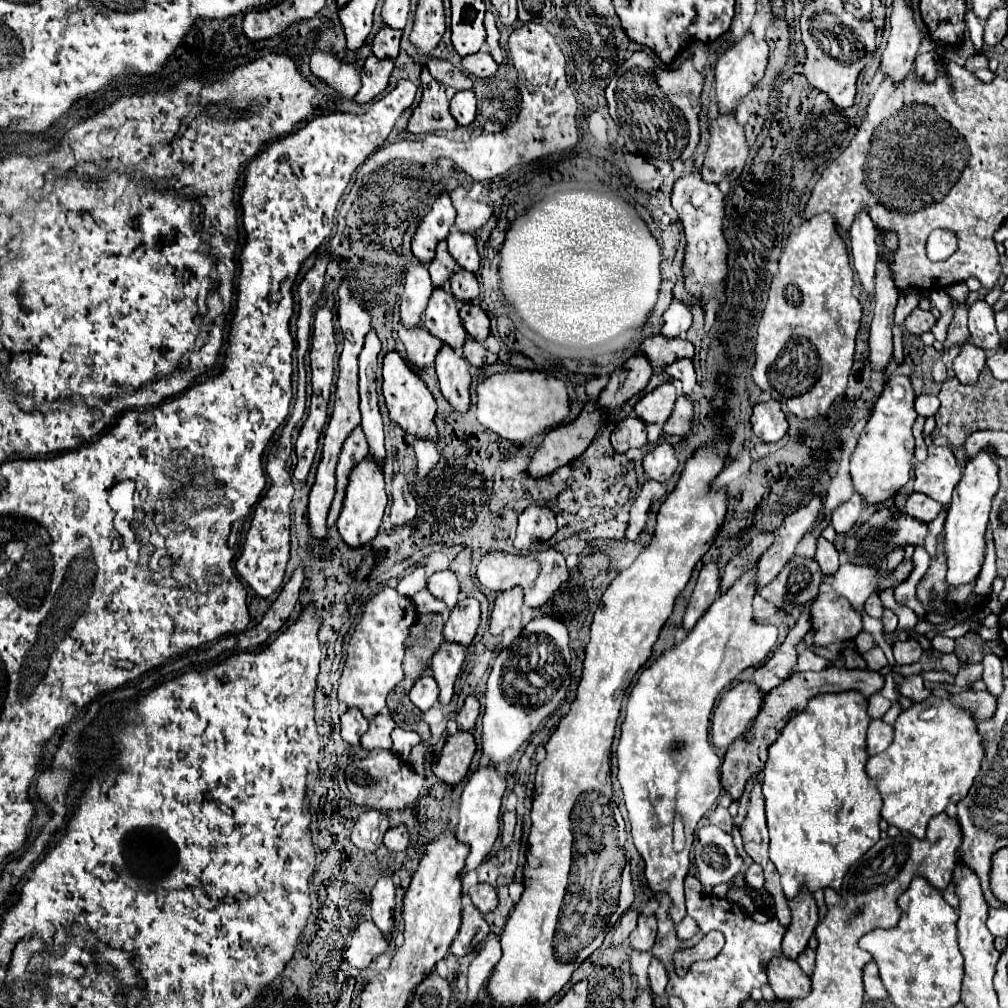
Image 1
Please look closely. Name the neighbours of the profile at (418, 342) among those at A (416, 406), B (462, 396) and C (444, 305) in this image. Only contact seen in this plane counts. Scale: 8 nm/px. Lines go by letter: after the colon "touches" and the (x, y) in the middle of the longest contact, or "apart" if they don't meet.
A: touches (412, 367)
B: touches (437, 354)
C: touches (431, 334)

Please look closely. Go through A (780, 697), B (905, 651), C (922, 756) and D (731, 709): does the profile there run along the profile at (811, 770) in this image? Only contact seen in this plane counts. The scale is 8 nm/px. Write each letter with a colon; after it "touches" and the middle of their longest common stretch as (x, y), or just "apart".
A: touches (803, 709)
B: apart
C: touches (875, 785)
D: apart

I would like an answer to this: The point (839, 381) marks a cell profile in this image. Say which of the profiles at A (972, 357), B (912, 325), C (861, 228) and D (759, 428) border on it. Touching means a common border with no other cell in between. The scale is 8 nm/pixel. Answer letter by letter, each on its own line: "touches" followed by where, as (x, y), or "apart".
A: apart
B: apart
C: touches (851, 259)
D: touches (779, 403)

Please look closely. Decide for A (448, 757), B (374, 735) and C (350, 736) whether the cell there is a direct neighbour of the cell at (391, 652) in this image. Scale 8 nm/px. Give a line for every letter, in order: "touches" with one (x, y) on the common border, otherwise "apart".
A: apart
B: touches (377, 714)
C: touches (360, 712)

